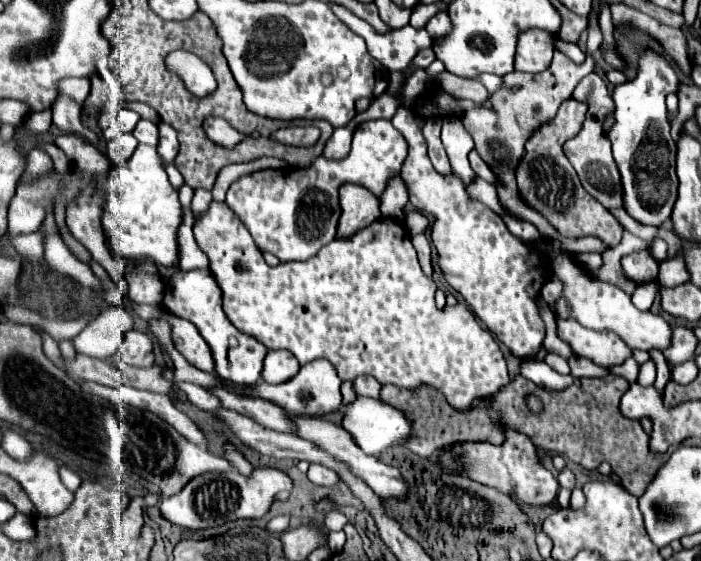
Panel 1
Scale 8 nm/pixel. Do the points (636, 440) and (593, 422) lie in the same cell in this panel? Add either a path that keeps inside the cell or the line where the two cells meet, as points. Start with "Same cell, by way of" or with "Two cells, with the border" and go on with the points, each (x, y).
Same cell, by way of (615, 433)

